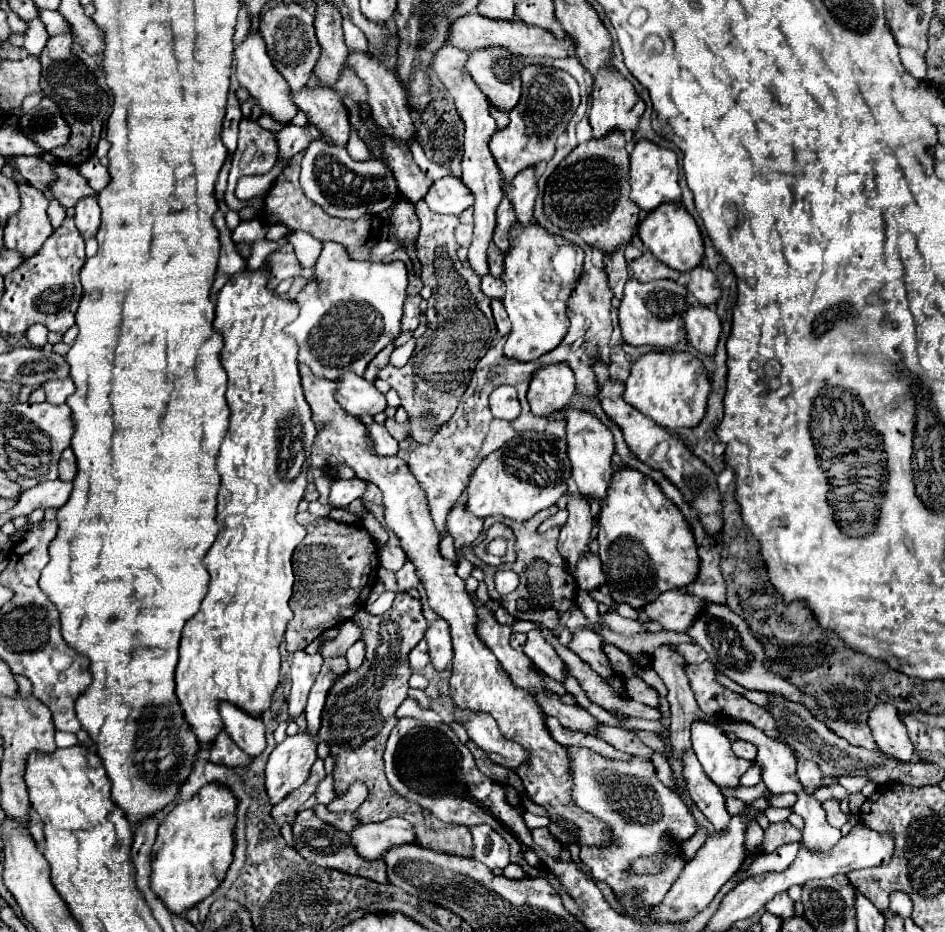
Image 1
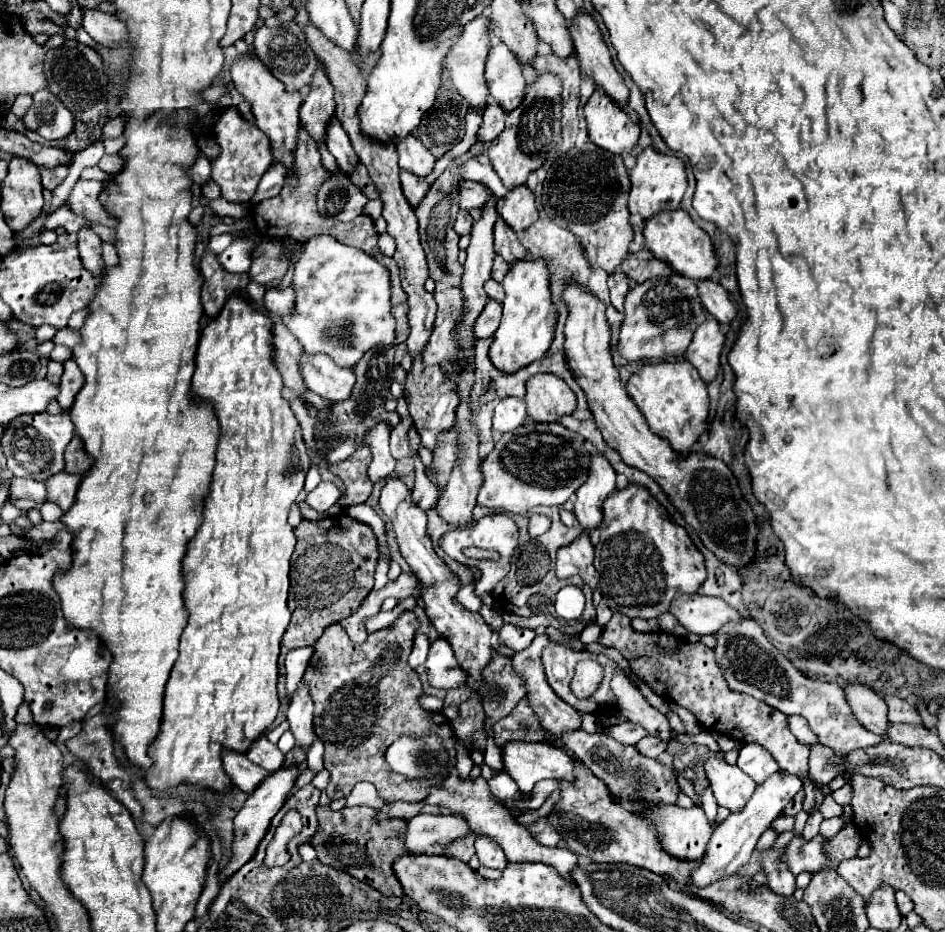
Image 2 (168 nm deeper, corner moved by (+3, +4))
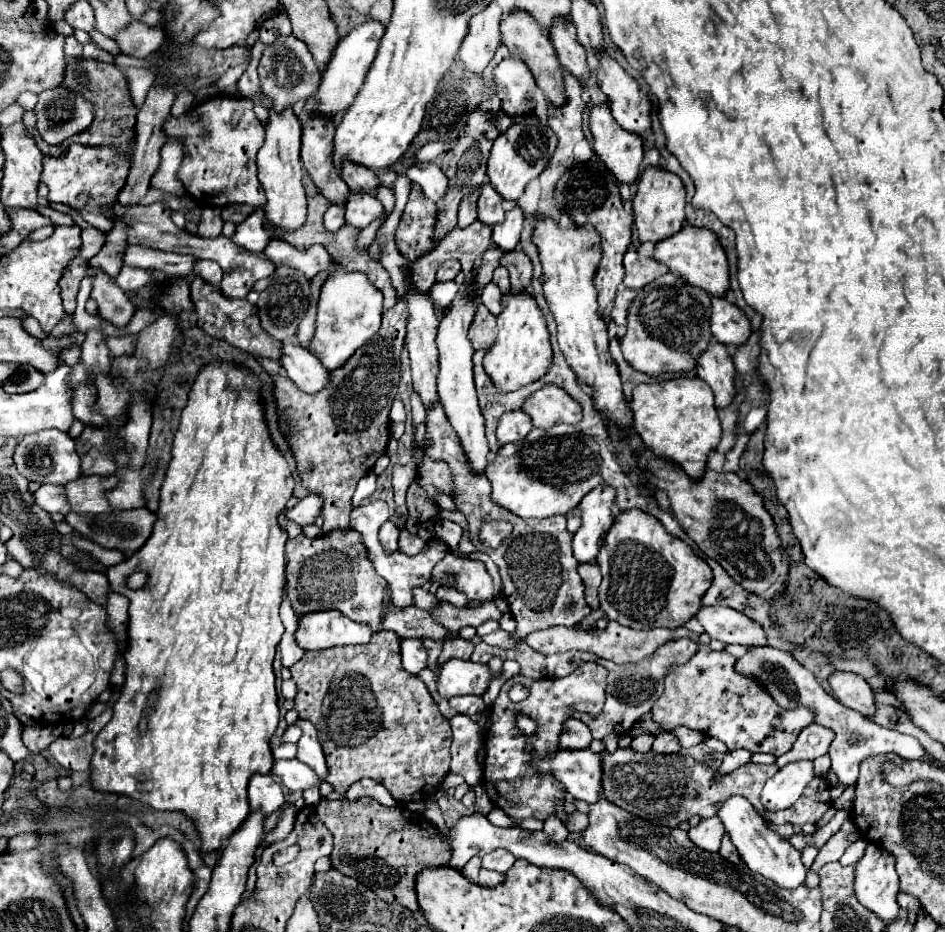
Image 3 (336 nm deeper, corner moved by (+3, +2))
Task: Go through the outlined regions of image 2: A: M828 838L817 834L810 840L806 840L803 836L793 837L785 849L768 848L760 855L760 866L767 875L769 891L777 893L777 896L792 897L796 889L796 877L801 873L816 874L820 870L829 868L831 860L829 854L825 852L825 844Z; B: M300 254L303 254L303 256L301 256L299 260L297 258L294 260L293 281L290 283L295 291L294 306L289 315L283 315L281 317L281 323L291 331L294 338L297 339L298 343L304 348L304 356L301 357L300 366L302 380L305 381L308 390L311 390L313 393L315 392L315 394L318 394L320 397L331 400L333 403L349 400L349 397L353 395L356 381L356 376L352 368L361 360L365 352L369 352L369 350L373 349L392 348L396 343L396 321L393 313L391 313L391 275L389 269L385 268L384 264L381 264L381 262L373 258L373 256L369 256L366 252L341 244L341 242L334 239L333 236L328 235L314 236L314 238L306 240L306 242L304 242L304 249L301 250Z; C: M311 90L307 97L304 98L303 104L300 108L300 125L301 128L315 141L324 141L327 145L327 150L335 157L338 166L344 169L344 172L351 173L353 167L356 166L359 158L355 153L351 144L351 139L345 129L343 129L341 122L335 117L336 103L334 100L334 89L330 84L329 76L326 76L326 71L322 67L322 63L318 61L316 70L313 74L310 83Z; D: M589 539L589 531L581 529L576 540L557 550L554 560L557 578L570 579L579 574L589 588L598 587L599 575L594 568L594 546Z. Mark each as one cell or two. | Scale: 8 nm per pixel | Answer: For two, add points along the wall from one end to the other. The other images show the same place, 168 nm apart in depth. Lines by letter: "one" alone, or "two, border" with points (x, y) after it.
A: two, border (784, 849), (779, 859), (796, 876)
B: two, border (304, 353), (324, 353), (336, 365), (351, 368)
C: two, border (334, 115), (327, 122), (324, 140)
D: one

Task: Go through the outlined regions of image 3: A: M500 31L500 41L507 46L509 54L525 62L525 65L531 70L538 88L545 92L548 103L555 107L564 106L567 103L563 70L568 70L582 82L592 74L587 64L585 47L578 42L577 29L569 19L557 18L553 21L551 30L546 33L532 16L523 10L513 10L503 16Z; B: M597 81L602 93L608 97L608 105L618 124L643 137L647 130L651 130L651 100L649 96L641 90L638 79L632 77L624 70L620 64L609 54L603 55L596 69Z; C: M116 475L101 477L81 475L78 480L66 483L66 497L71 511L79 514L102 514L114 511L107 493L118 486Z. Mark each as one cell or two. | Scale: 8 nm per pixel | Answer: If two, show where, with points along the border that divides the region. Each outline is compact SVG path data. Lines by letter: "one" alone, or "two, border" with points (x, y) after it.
A: two, border (548, 33), (550, 42), (556, 51), (558, 62), (563, 69)
B: one
C: one

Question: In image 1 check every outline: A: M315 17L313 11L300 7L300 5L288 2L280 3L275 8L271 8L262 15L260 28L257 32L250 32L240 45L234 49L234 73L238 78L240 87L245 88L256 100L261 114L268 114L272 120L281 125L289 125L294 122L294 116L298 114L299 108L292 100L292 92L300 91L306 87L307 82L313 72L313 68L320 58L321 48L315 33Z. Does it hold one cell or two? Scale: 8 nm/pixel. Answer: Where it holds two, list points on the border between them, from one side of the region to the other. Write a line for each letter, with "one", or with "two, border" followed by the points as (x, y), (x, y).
A: two, border (257, 31), (264, 42), (268, 58), (292, 91)

